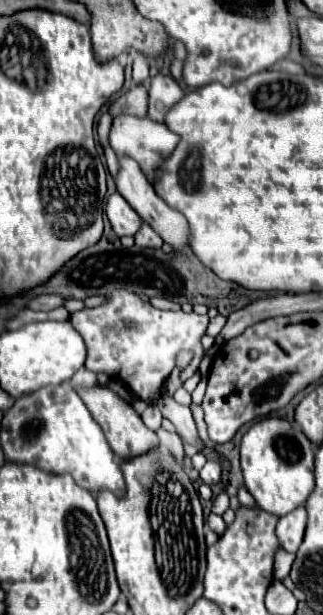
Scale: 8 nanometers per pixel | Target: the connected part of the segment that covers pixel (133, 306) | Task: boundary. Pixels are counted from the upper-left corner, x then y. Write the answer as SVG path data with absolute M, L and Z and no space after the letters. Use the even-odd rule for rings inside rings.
M127 289L113 291L109 295L109 301L101 307L83 309L71 315L71 325L83 335L87 343L85 367L93 373L107 373L109 377L119 377L143 401L151 399L163 389L175 367L175 357L179 351L187 349L195 353L189 367L181 373L181 381L187 381L193 373L197 373L199 361L205 353L201 337L207 331L207 323L207 315L155 309L149 301L139 299L139 295ZM125 319L131 319L137 327L123 327Z

